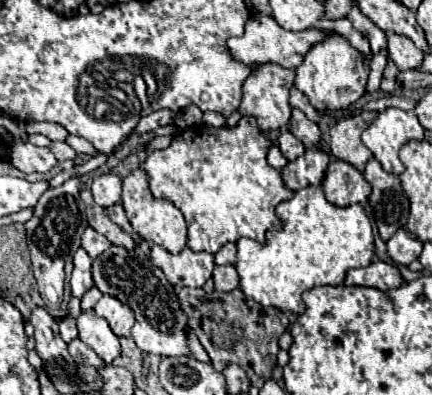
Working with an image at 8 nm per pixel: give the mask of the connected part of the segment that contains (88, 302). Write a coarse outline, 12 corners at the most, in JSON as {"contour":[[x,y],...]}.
{"contour":[[92,287],[82,297],[82,311],[92,309],[102,293]]}

